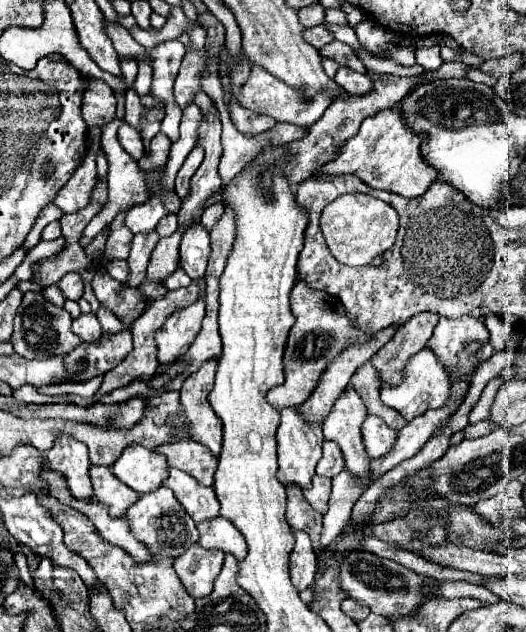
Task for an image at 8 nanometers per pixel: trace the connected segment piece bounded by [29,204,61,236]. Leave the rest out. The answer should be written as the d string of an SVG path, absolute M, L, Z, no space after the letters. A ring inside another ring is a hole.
M53 204L45 206L45 208L41 210L39 220L35 220L35 224L33 224L33 228L31 228L31 232L29 232L29 234L39 236L39 234L43 232L43 228L45 228L49 222L55 222L55 220L59 220L59 218L61 218L61 210L59 210L57 206L53 206Z

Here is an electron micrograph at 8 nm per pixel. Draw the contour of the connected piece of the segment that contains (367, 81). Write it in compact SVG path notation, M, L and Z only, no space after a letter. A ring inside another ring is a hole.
M341 66L337 70L337 76L335 76L335 82L347 90L349 94L355 94L355 96L365 96L365 92L373 92L373 84L371 84L371 78L369 76L363 76L359 72L353 72L345 66Z

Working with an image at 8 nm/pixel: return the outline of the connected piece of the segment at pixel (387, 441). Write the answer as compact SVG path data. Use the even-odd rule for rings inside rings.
M367 416L367 420L363 422L363 442L371 458L385 456L385 452L393 448L393 440L397 440L397 430L389 428L377 416Z

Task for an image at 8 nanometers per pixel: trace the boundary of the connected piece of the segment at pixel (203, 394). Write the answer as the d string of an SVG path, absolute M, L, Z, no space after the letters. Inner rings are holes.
M211 358L197 372L189 374L179 392L193 440L207 446L213 452L213 456L219 456L221 440L223 440L221 418L213 412L213 408L209 408L209 400L207 400L215 382L217 360L219 358Z

